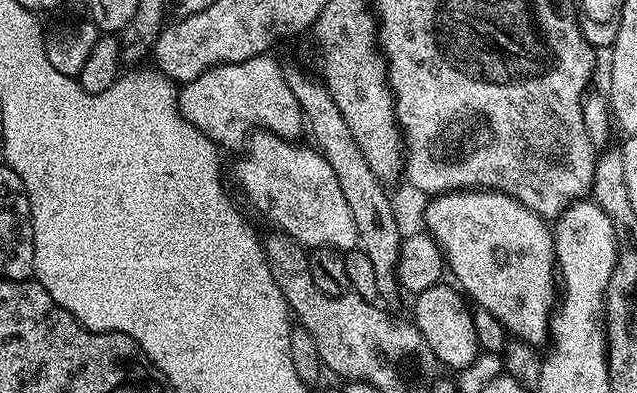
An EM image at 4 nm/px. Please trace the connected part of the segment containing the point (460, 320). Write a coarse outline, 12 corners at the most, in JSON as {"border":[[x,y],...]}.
{"border":[[451,282],[415,296],[436,363],[465,371],[482,354],[472,311]]}

